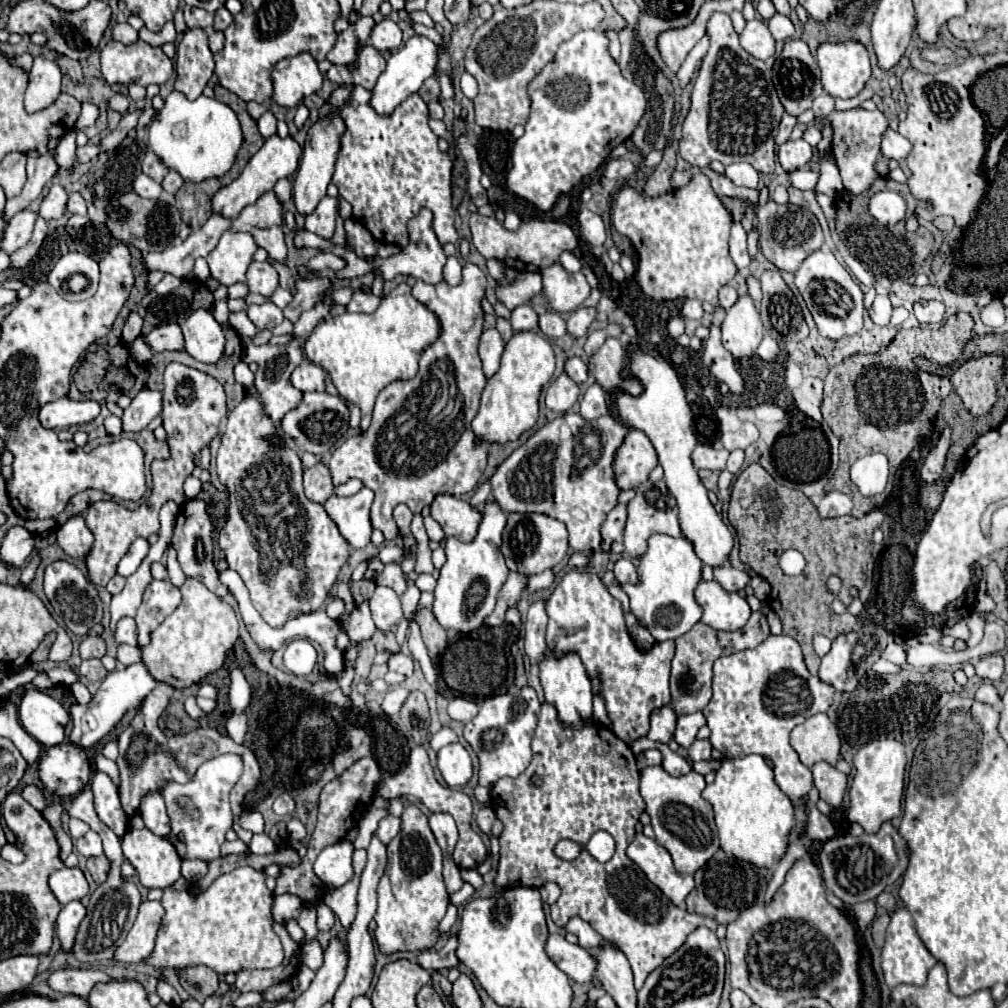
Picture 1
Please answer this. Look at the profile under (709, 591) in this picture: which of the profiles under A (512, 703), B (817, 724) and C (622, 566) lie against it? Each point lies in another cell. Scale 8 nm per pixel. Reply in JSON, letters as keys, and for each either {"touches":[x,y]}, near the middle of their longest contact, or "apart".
{"A":"apart","B":"apart","C":"apart"}

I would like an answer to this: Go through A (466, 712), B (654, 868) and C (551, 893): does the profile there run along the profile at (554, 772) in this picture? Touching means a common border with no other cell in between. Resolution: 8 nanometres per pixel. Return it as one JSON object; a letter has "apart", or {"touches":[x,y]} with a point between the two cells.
{"A":"apart","B":{"touches":[647,878]},"C":{"touches":[559,889]}}

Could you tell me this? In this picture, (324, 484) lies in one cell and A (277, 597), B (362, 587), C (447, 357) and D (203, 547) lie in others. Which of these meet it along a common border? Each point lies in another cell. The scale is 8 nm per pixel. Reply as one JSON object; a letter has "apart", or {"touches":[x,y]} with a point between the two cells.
{"A":{"touches":[304,492]},"B":"apart","C":{"touches":[330,476]},"D":"apart"}

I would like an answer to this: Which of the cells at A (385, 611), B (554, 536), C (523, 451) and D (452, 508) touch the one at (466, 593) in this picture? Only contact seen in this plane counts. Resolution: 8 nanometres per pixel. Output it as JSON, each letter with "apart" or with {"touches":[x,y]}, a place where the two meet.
{"A":"apart","B":{"touches":[501,544]},"C":{"touches":[500,505]},"D":{"touches":[474,535]}}

